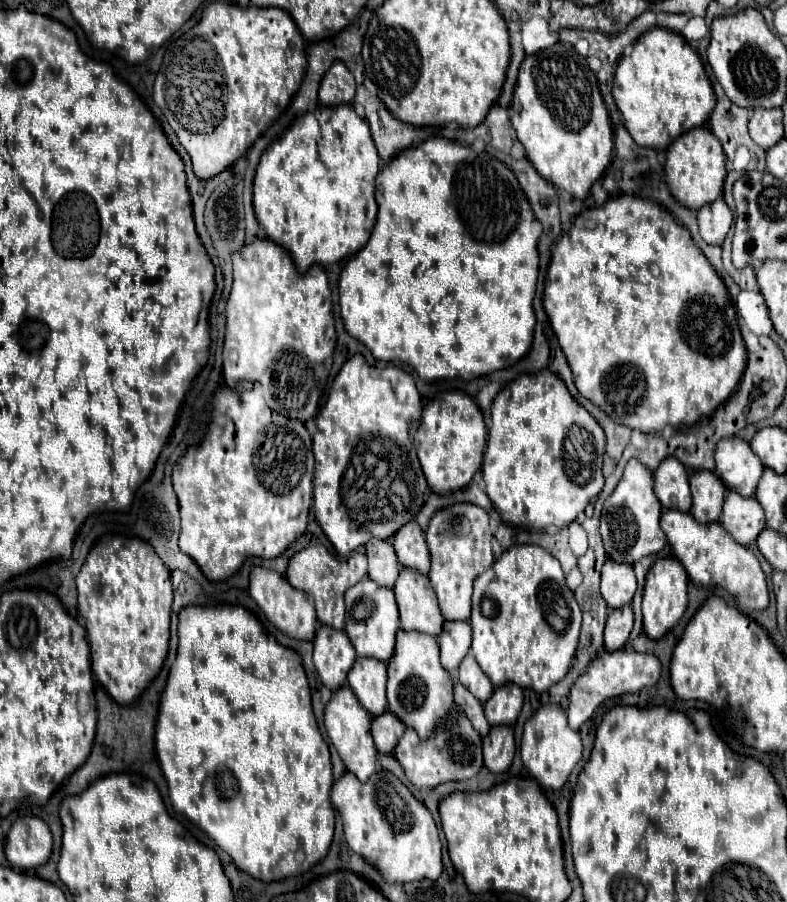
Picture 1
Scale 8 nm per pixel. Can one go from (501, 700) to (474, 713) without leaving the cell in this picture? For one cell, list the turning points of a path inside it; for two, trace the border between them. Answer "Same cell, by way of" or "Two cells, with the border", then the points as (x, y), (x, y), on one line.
Two cells, with the border (483, 705), (484, 715), (486, 716), (486, 719), (489, 721), (489, 724), (492, 727)

